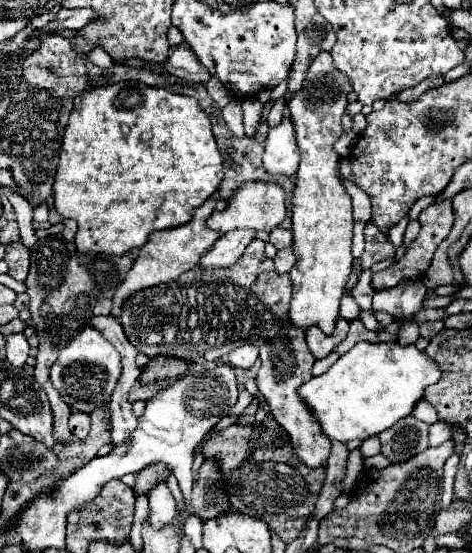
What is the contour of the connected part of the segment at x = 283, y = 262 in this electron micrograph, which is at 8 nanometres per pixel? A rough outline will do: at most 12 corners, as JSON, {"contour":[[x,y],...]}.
{"contour":[[292,247],[278,251],[274,267],[280,273],[288,273],[294,267]]}

